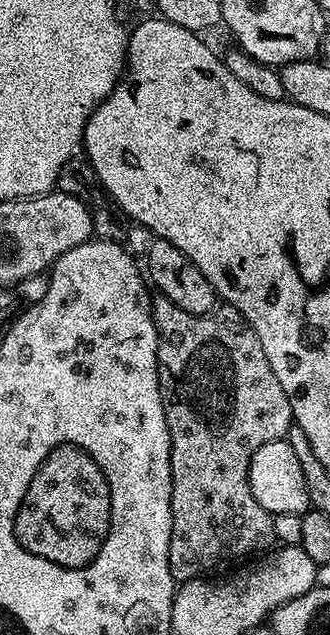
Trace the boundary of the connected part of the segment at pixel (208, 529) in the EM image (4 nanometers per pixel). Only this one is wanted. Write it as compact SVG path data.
M157 294L152 300L152 316L154 325L158 333L158 377L160 378L160 392L164 402L164 412L166 413L166 425L170 429L172 438L172 452L170 461L172 462L172 528L170 529L170 569L172 578L177 581L187 581L201 578L205 574L204 563L212 567L215 563L220 563L223 559L236 559L239 555L252 555L264 553L273 546L276 534L272 524L272 514L258 501L254 501L254 493L250 489L248 480L248 470L250 461L254 453L264 443L269 443L275 439L283 439L288 431L294 426L292 421L292 410L290 401L283 391L282 385L278 385L278 377L274 377L274 369L270 369L270 361L266 361L266 352L262 350L262 341L258 341L258 333L250 329L250 325L230 305L217 306L215 311L208 315L195 315L186 313L174 305L166 296Z

